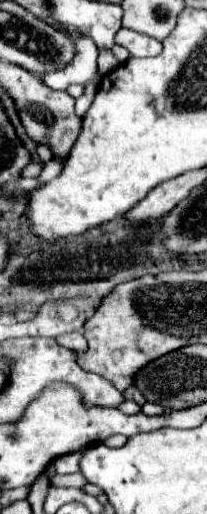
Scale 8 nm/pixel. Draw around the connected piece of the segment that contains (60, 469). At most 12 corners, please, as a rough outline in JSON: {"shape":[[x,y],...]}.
{"shape":[[84,450],[57,458],[54,471],[46,474],[51,480],[57,474],[79,471],[78,464]]}

